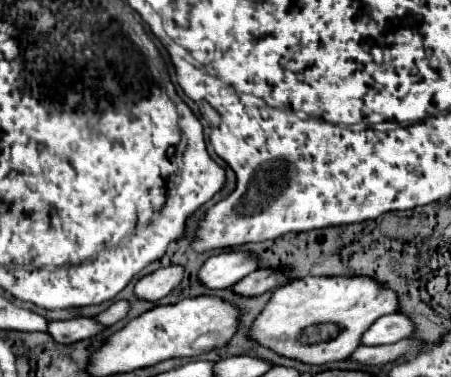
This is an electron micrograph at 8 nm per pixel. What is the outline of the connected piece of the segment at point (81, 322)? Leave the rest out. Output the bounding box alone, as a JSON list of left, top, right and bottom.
[47,318,105,344]

